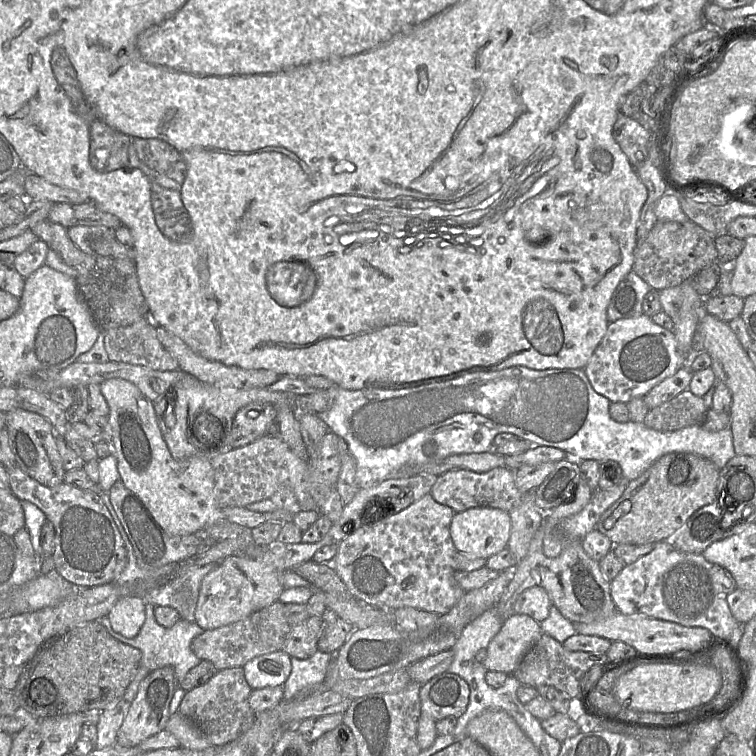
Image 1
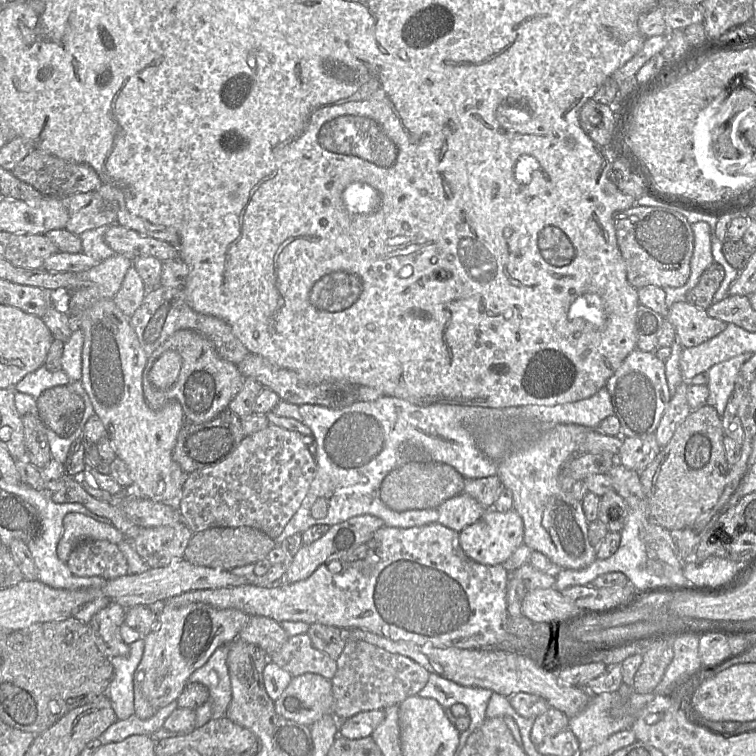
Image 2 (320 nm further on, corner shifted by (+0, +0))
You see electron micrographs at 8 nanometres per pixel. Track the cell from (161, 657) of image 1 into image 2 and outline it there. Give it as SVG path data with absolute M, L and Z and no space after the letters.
M140 638L129 645L127 656L110 658L114 676L107 690L107 697L112 703L118 720L124 720L134 714L134 673L144 654L145 641Z

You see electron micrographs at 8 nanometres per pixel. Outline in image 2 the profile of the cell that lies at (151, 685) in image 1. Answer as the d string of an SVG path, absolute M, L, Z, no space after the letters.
M192 603L158 613L159 622L144 638L144 654L133 678L134 715L144 720L177 700L190 675L202 667L220 646L231 644L246 626L250 615L237 609L218 609Z

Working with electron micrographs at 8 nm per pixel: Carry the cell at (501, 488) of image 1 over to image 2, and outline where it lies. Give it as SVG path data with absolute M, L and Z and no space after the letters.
M462 492L438 507L438 522L459 533L476 522L486 510L476 499Z

